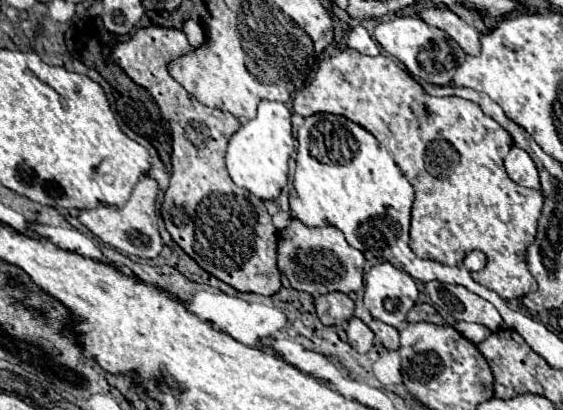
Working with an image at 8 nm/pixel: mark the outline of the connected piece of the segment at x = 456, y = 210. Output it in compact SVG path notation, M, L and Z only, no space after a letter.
M343 50L339 52L337 56L333 58L327 58L319 64L319 70L313 78L313 82L303 90L303 92L297 92L295 98L293 98L293 110L301 116L311 116L311 114L337 114L337 116L345 116L349 118L351 122L363 126L365 130L369 130L385 148L387 152L393 156L393 160L397 162L397 166L401 168L401 172L405 174L405 178L411 182L411 186L415 188L415 202L413 202L413 210L411 210L411 240L409 240L409 248L415 252L415 256L419 258L425 258L425 260L435 260L439 264L445 264L445 266L461 266L465 256L473 250L479 250L487 256L487 264L483 270L475 272L473 278L475 282L479 282L481 286L497 292L499 296L503 296L505 300L511 300L511 298L521 298L533 290L537 290L537 282L535 278L531 276L531 272L527 270L527 262L525 262L525 248L535 240L535 234L537 234L537 220L539 220L539 214L543 210L543 194L539 190L531 190L531 188L523 188L519 184L515 184L507 172L505 172L505 166L503 166L503 158L505 154L509 154L511 150L511 144L513 144L513 138L511 134L499 126L493 118L489 118L477 104L469 102L469 100L463 100L463 98L457 96L438 97L431 96L419 86L417 80L411 78L409 72L405 72L391 56L385 56L385 54L379 54L375 58L371 56L365 56L365 54L359 54L357 50Z

